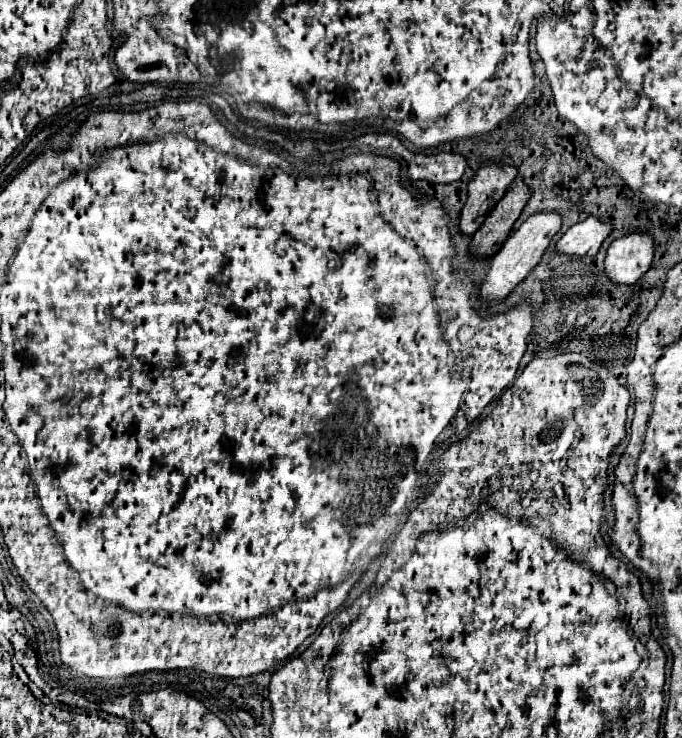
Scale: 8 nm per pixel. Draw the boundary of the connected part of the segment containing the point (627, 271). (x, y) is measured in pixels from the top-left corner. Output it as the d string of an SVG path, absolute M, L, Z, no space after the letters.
M633 233L615 239L605 257L605 275L611 283L633 285L651 267L653 261L653 239L649 235Z

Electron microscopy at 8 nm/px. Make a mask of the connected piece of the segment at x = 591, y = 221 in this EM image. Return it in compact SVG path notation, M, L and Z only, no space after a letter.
M587 217L585 221L573 225L555 245L559 255L577 255L577 257L595 257L605 237L611 233L611 227L597 217Z

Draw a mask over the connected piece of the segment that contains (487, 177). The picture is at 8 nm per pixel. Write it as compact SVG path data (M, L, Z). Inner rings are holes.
M481 165L475 179L469 183L469 197L459 217L459 231L473 235L485 221L487 213L505 195L507 187L515 181L517 169L511 165Z

